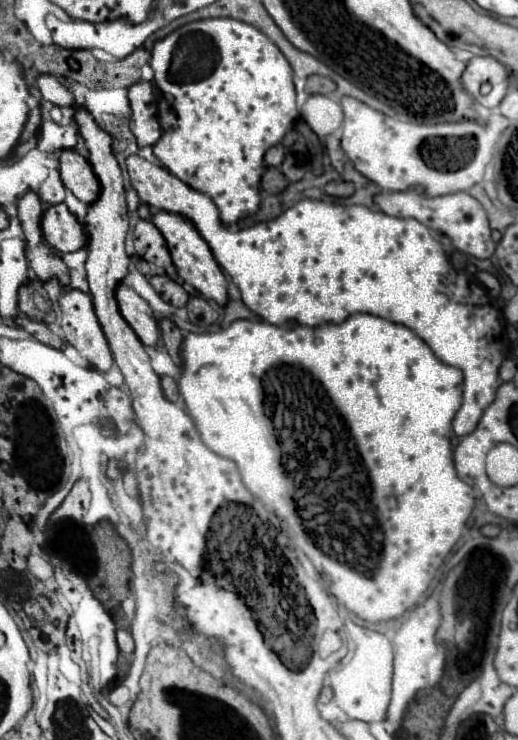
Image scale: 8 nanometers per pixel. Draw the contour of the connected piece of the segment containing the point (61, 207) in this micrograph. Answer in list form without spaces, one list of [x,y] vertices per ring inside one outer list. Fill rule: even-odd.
[[[56,204],[42,216],[44,240],[58,252],[76,252],[86,246],[86,232],[66,204]]]

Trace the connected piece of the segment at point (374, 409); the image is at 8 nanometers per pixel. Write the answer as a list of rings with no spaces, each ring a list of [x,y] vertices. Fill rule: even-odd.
[[[354,314],[342,324],[322,324],[318,328],[298,324],[282,328],[260,320],[236,320],[226,330],[214,334],[186,334],[178,388],[188,414],[198,426],[202,442],[218,456],[236,462],[246,488],[280,520],[290,544],[300,548],[312,560],[328,590],[344,608],[366,622],[386,622],[400,618],[406,610],[418,604],[440,564],[460,538],[474,508],[474,490],[458,478],[452,460],[452,420],[462,404],[462,372],[458,368],[442,364],[426,342],[422,342],[422,338],[418,338],[410,328],[372,314]],[[306,480],[312,482],[308,492]]]

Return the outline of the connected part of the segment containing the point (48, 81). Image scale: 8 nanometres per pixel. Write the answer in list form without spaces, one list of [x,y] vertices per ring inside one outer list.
[[[40,76],[38,78],[38,90],[42,94],[42,98],[48,102],[48,104],[54,104],[54,106],[68,106],[68,108],[76,108],[76,100],[74,100],[74,94],[64,86],[60,84],[60,80],[56,76]]]

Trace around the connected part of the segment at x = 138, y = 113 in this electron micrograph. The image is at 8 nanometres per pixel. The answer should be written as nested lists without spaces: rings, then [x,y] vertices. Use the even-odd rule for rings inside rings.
[[[138,82],[128,88],[132,106],[130,130],[136,136],[138,146],[152,146],[162,136],[162,128],[156,116],[156,88],[152,82]]]

